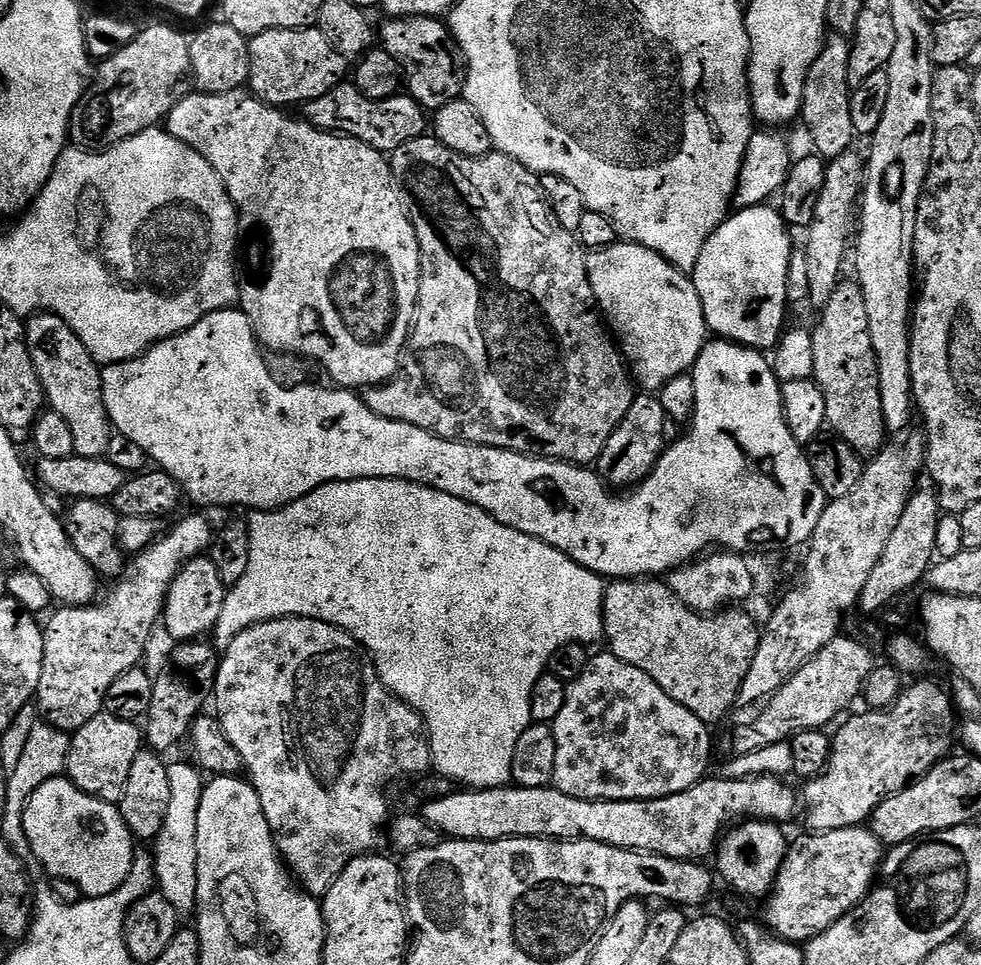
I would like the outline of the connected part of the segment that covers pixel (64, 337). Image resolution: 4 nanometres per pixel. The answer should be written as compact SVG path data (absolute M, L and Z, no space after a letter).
M38 312L27 317L24 341L28 344L47 407L61 415L70 426L75 455L104 457L114 429L104 401L101 365L96 363L86 346L82 346L78 334L74 334L74 330L70 330L70 326L54 312Z

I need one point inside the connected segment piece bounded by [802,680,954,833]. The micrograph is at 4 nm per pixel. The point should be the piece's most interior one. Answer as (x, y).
(874, 755)

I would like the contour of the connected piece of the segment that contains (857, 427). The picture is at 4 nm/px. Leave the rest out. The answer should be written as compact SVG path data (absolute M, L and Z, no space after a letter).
M840 282L830 296L830 300L826 302L824 308L819 309L818 316L820 316L820 321L817 322L816 328L813 327L811 329L812 341L814 342L814 362L810 365L810 372L822 392L822 398L824 398L826 402L827 427L831 429L839 439L848 443L861 457L871 457L873 454L879 452L881 448L885 447L886 440L884 440L884 436L886 437L886 429L884 426L884 415L882 414L882 394L880 393L880 379L878 378L876 355L874 354L874 346L870 342L870 318L866 318L866 298L862 298L862 290L859 284L855 282L849 282L849 284Z

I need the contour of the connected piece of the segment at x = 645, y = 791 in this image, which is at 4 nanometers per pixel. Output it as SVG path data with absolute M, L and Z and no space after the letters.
M601 651L601 656L593 655L582 674L577 680L571 681L566 687L566 702L562 702L562 710L558 710L558 718L551 722L554 734L554 774L551 787L556 788L562 794L582 798L583 800L657 800L666 798L670 794L678 794L690 790L705 775L704 767L708 764L708 755L712 752L712 736L709 725L702 718L690 714L686 706L674 702L650 674L638 670L638 666L630 666L630 662L622 662L611 652Z

